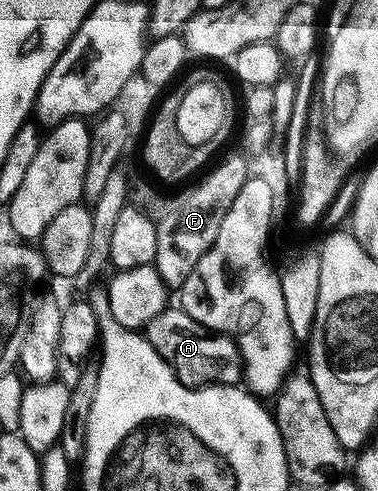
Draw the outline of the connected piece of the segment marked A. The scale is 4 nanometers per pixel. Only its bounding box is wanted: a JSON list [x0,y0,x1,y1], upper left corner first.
[145,307,244,386]

